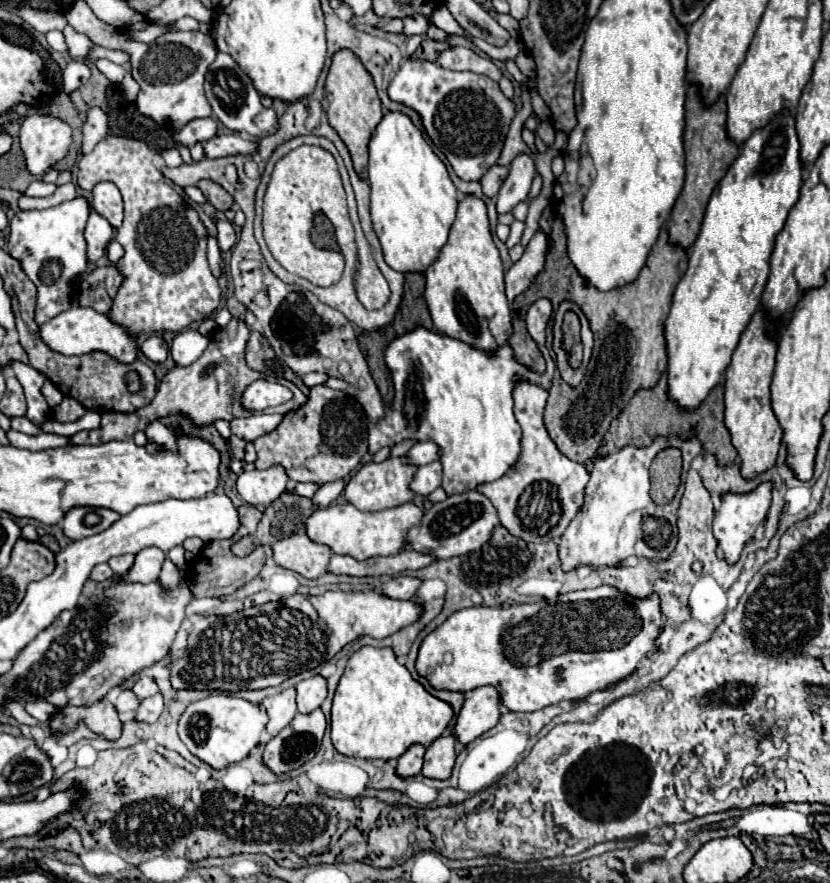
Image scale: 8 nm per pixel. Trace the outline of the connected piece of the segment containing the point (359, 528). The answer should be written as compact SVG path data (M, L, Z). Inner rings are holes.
M412 502L384 508L378 512L362 512L352 504L334 504L314 510L306 520L306 534L312 542L328 546L334 554L348 554L356 560L368 560L372 556L392 556L404 548L404 532L412 524L420 524L422 508Z

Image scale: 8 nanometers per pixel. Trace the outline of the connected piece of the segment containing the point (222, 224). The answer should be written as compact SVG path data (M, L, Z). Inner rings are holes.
M216 220L216 228L218 228L218 244L222 250L228 250L234 246L236 242L236 232L230 220Z

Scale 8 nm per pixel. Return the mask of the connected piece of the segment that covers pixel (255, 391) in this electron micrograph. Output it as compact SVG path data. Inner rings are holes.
M256 380L252 382L242 398L240 398L240 404L244 410L250 410L250 412L260 412L268 406L278 406L278 404L284 404L292 398L292 392L280 384L274 384L274 382L266 382L266 380Z

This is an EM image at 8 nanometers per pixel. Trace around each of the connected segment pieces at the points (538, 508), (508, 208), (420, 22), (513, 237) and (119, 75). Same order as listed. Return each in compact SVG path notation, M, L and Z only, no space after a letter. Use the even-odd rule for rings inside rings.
M520 384L514 390L514 414L522 426L522 456L500 480L478 488L494 504L500 524L526 542L556 542L584 506L584 488L590 478L582 464L568 460L552 444L542 422L546 398L548 392L532 384Z
M516 156L510 164L510 174L506 176L500 192L498 192L498 202L496 202L496 210L498 214L504 212L512 212L512 208L528 198L532 180L534 180L536 168L530 156Z
M422 14L406 16L402 22L404 22L404 34L406 34L406 36L412 36L412 34L424 36L426 30L428 30L428 20L426 20Z
M514 220L512 226L510 226L510 236L508 236L508 240L506 240L506 246L512 248L514 244L518 244L520 238L522 238L522 232L524 232L524 224L518 222L518 220Z
M98 60L96 66L98 66L98 70L100 70L110 82L114 82L114 84L120 84L122 78L126 76L124 66L118 66L118 64L110 62L110 60Z

